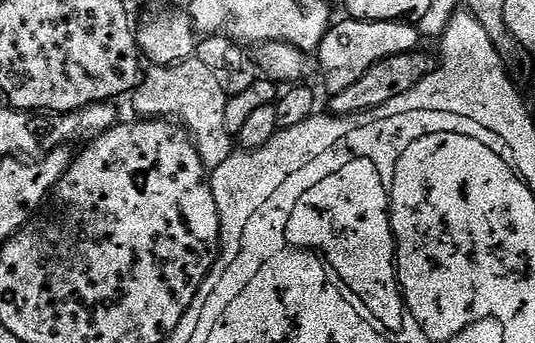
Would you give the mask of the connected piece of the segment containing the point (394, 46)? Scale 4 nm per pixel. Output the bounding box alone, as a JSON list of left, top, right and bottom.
[316,20,419,94]

